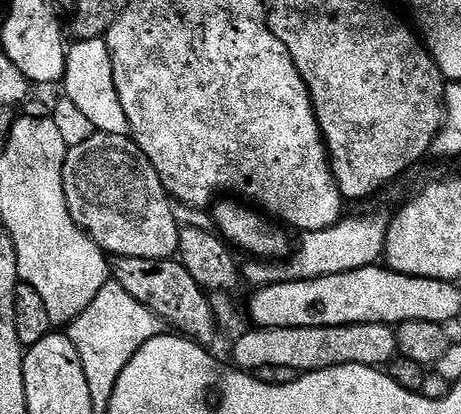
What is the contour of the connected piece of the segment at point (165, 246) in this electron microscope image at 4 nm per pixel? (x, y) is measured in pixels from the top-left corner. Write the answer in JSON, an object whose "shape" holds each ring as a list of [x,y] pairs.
{"shape":[[[96,132],[81,145],[67,149],[63,163],[65,202],[69,214],[77,226],[91,236],[93,242],[112,257],[145,258],[146,260],[169,260],[179,251],[179,230],[181,225],[175,220],[172,199],[165,186],[153,170],[153,162],[136,146],[130,136]]]}

